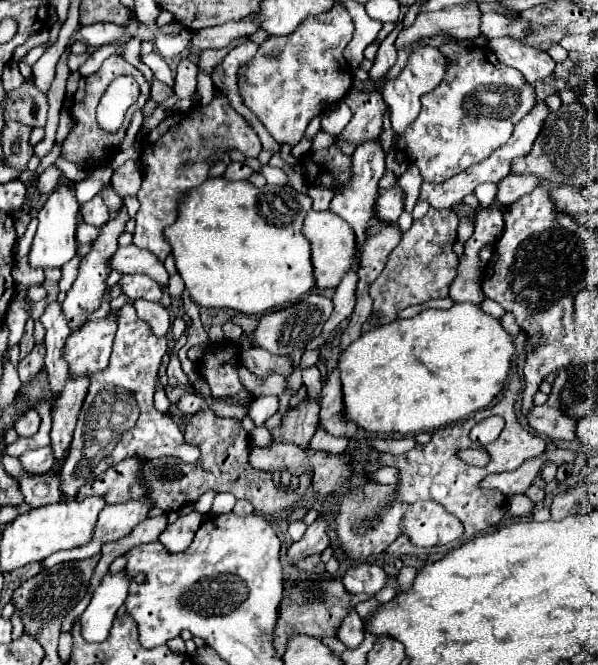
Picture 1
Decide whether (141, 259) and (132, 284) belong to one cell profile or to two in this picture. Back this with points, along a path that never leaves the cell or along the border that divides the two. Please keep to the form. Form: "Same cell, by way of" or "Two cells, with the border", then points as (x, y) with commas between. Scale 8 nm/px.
Two cells, with the border (123, 275), (147, 275), (148, 277), (154, 279), (156, 283), (159, 283), (162, 286)

